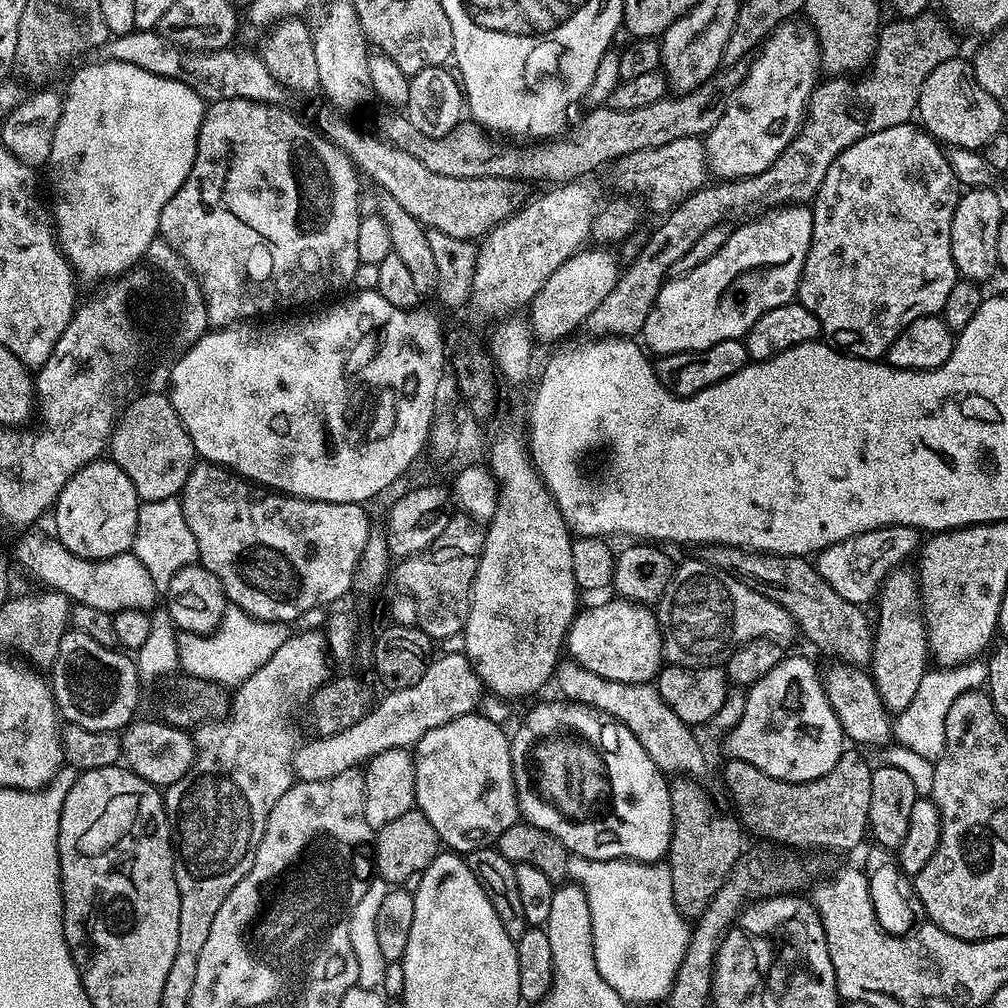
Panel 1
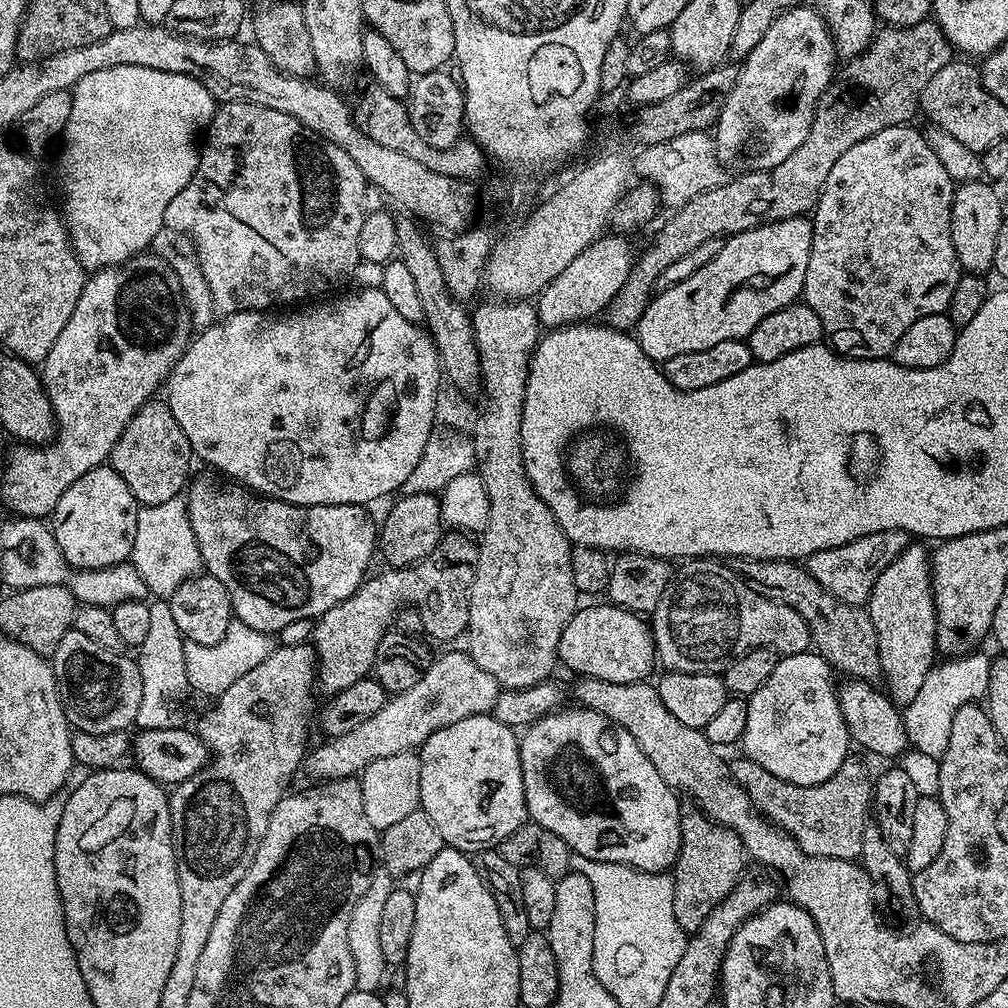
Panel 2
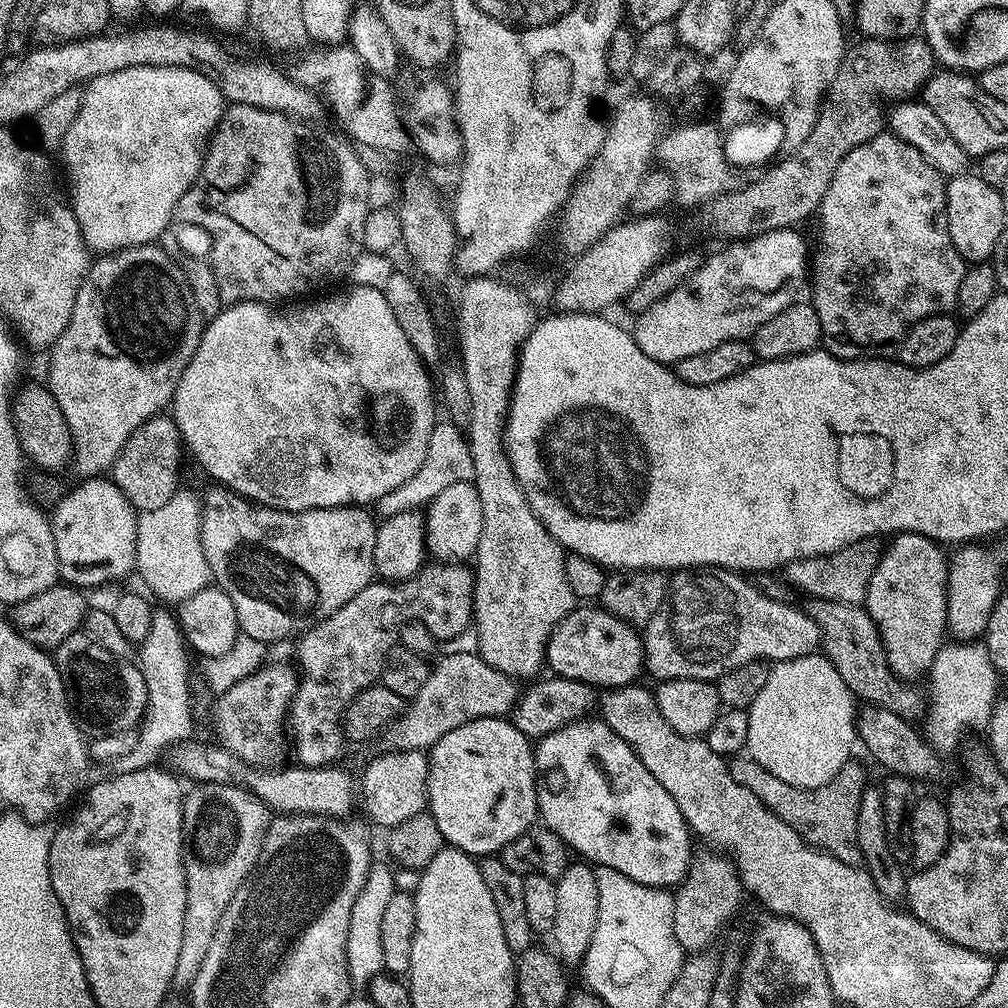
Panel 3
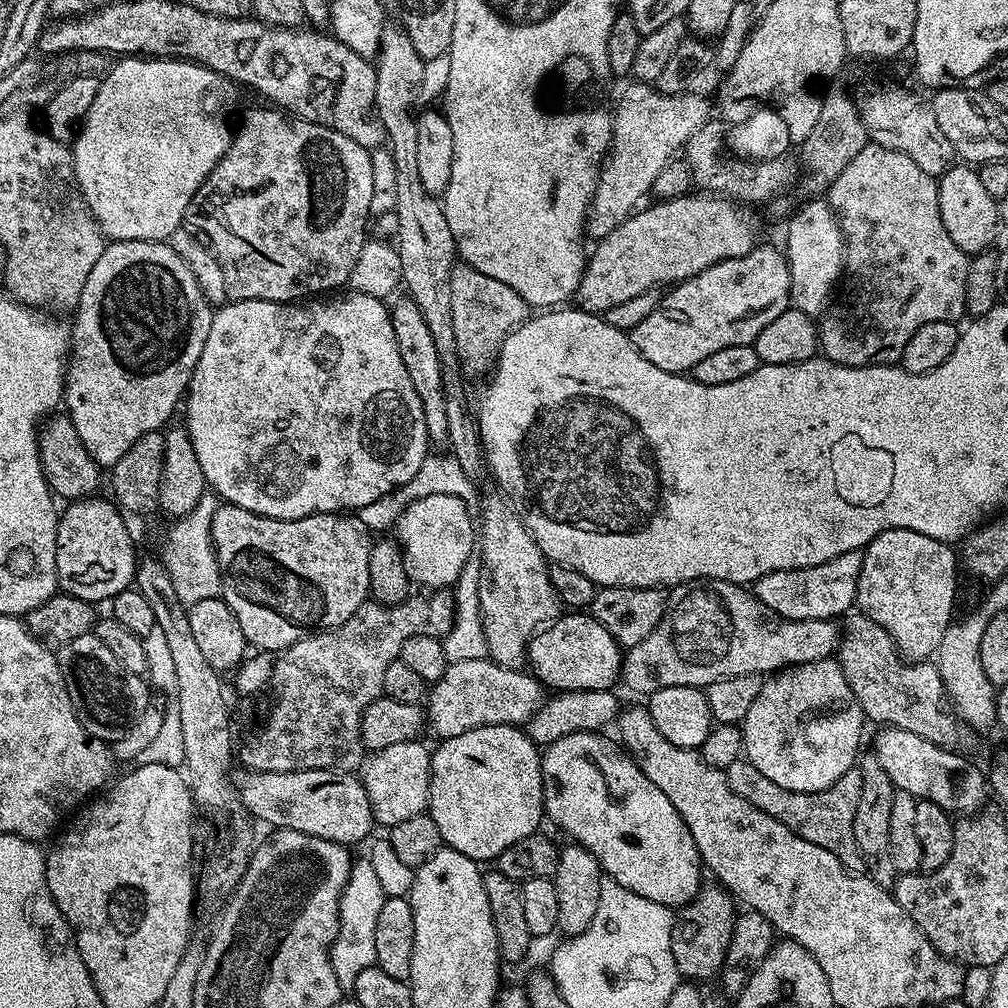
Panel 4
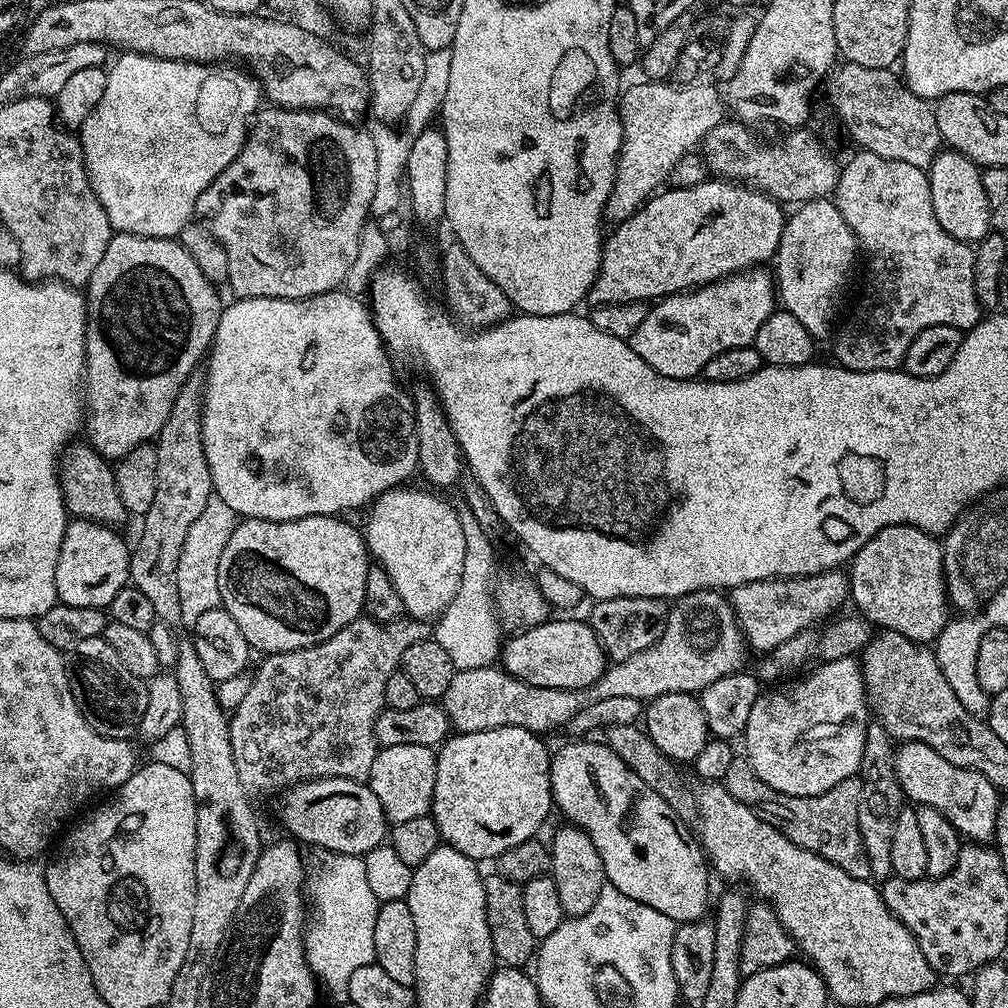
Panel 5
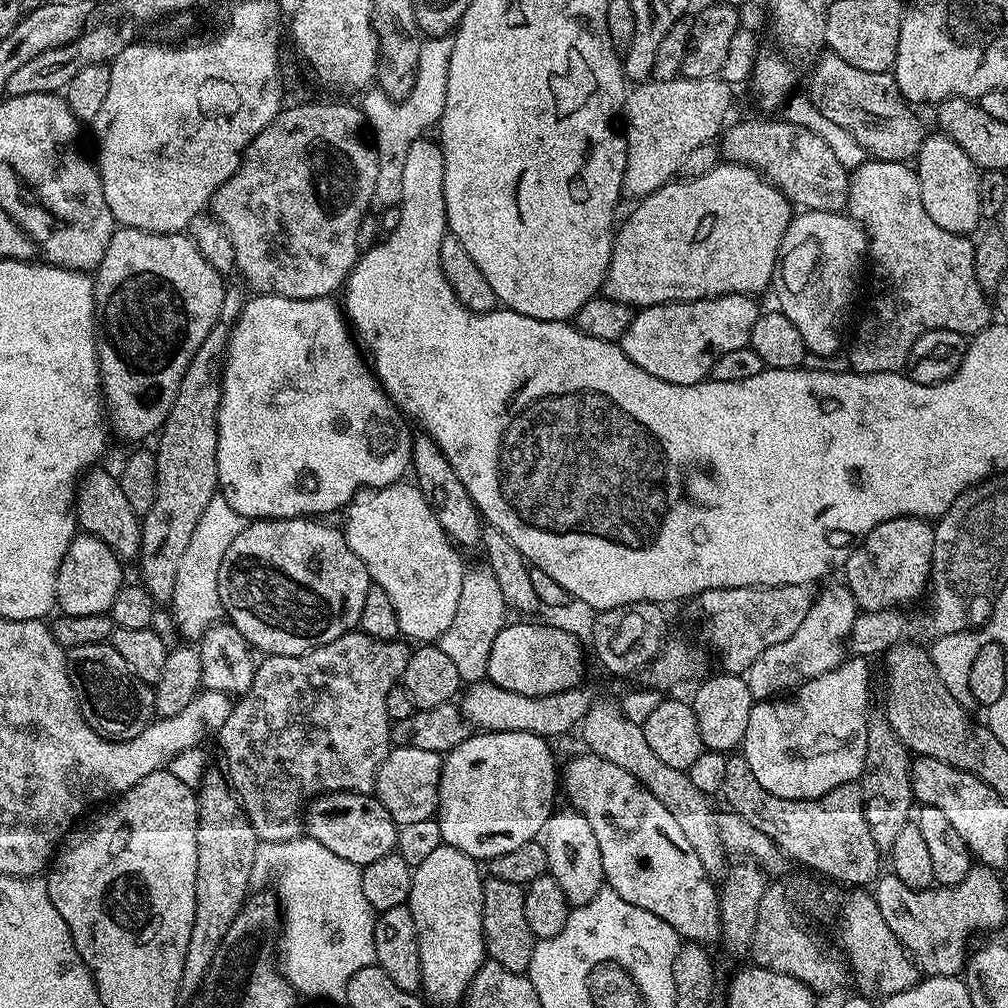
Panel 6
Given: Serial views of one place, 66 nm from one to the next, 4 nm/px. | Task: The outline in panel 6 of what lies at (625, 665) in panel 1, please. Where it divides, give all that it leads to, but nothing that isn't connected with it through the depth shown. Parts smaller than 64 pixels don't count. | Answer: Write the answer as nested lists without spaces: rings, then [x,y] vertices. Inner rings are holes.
[[[505,623],[504,628],[494,638],[490,649],[487,679],[502,690],[514,690],[514,694],[527,696],[549,696],[581,687],[584,676],[584,648],[572,632],[564,628],[555,628],[552,624],[512,624]]]

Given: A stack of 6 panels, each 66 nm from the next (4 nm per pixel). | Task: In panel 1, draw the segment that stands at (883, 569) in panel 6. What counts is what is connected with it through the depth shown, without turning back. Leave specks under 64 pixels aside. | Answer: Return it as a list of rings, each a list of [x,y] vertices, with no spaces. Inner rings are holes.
[[[897,570],[884,579],[878,592],[880,621],[875,621],[872,637],[872,659],[870,675],[884,707],[895,714],[910,706],[924,673],[930,668],[928,633],[923,615],[918,608],[918,580],[905,570]],[[916,608],[916,612],[914,611]]]

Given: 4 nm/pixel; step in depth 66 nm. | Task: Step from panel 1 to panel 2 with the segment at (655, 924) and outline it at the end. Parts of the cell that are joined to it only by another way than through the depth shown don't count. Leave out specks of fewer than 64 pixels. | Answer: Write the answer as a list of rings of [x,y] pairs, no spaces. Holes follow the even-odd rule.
[[[576,856],[575,871],[581,872],[594,888],[594,948],[626,948],[634,950],[636,956],[670,954],[682,958],[686,933],[674,918],[674,879],[664,872],[643,872],[628,864],[615,864]]]

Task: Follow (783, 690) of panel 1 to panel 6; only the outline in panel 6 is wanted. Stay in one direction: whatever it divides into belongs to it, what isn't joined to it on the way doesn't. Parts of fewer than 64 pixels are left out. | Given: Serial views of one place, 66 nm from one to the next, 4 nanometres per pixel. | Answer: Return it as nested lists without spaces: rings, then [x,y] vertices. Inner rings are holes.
[[[852,656],[834,670],[818,674],[812,680],[805,680],[787,698],[758,700],[753,703],[750,722],[746,722],[742,755],[750,770],[754,770],[754,778],[758,778],[762,790],[778,798],[813,800],[834,790],[834,786],[859,781],[866,762],[866,726],[870,715],[868,664],[865,657]]]

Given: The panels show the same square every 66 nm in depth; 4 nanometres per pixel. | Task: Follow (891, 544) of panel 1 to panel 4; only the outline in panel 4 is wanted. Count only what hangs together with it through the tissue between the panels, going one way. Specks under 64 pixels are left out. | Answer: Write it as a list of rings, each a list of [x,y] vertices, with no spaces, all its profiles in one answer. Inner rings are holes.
[[[847,552],[818,566],[771,572],[756,580],[754,595],[781,620],[836,620],[855,605],[861,559],[860,552]]]

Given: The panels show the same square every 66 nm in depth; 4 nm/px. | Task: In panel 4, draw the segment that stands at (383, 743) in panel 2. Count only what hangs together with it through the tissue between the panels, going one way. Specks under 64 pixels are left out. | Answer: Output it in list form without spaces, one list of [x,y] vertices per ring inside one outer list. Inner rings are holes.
[[[483,658],[476,661],[454,661],[427,689],[426,724],[437,741],[449,740],[466,730],[482,726],[527,725],[528,720],[546,699],[545,685],[535,676],[518,668],[503,668]]]

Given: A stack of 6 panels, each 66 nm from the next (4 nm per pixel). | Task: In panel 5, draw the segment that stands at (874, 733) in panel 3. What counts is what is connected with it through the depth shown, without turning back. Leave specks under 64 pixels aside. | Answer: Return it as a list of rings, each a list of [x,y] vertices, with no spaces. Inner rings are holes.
[[[922,742],[901,743],[895,749],[892,761],[896,781],[913,805],[934,806],[954,825],[961,837],[969,841],[988,842],[995,837],[996,816],[1002,796],[981,773],[951,765],[946,758],[942,758],[942,754],[938,754],[938,750],[930,750],[930,746]]]

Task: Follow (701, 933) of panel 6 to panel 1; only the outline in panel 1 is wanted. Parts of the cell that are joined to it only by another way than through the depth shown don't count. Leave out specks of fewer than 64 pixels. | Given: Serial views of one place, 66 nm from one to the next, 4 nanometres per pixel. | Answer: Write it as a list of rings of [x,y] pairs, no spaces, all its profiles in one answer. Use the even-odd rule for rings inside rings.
[[[555,699],[534,705],[510,736],[519,815],[527,823],[554,834],[572,856],[587,860],[659,861],[672,841],[669,777],[642,750],[642,742],[630,734],[621,720],[585,704]]]

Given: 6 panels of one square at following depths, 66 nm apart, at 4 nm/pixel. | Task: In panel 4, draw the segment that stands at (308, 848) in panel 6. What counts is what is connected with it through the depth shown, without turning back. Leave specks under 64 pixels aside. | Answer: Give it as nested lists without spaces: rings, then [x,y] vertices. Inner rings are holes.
[[[368,858],[357,859],[352,865],[352,873],[344,893],[340,896],[340,929],[330,949],[334,974],[338,978],[341,989],[350,990],[354,986],[354,978],[362,974],[362,970],[373,967],[376,962],[374,954],[374,925],[378,923],[378,910],[382,910],[382,902],[386,898],[374,868]]]

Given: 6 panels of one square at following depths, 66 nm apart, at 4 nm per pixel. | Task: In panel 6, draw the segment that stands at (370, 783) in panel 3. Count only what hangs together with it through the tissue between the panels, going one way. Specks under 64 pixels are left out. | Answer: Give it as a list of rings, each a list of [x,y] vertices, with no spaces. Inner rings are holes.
[[[396,746],[388,753],[376,775],[374,795],[386,806],[390,818],[399,826],[433,819],[438,806],[441,753],[418,750],[411,746]]]

